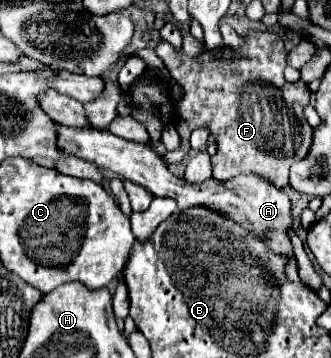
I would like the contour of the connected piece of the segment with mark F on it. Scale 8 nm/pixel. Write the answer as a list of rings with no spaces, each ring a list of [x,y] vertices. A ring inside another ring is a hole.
[[[265,30],[265,32],[251,32],[239,50],[221,48],[217,52],[201,52],[197,56],[183,54],[179,58],[173,46],[161,40],[155,46],[155,52],[165,62],[165,68],[169,70],[173,80],[183,88],[183,98],[177,102],[175,108],[179,116],[179,122],[175,124],[177,132],[181,134],[181,124],[189,124],[187,130],[209,128],[211,136],[217,142],[217,154],[211,160],[213,178],[223,182],[239,174],[259,174],[277,188],[287,186],[289,166],[307,154],[313,128],[301,116],[305,104],[309,102],[309,90],[305,82],[289,84],[283,78],[283,70],[287,66],[287,52],[283,40],[275,32]]]

